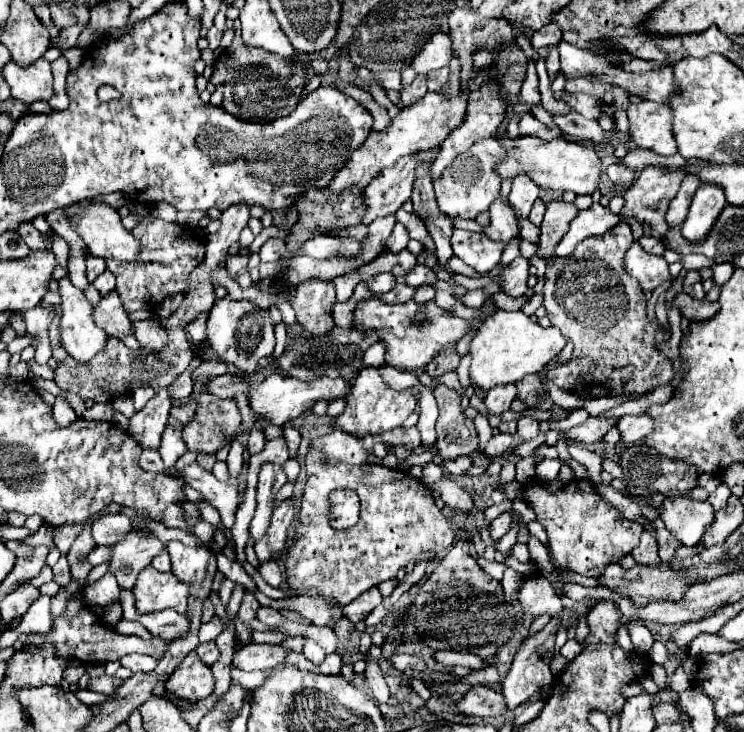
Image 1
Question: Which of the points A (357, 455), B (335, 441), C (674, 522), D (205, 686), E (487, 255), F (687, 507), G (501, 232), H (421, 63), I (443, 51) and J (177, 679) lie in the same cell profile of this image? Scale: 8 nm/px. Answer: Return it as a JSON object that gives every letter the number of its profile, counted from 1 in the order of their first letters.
{"A":1,"B":1,"C":2,"D":3,"E":4,"F":2,"G":5,"H":6,"I":6,"J":3}

